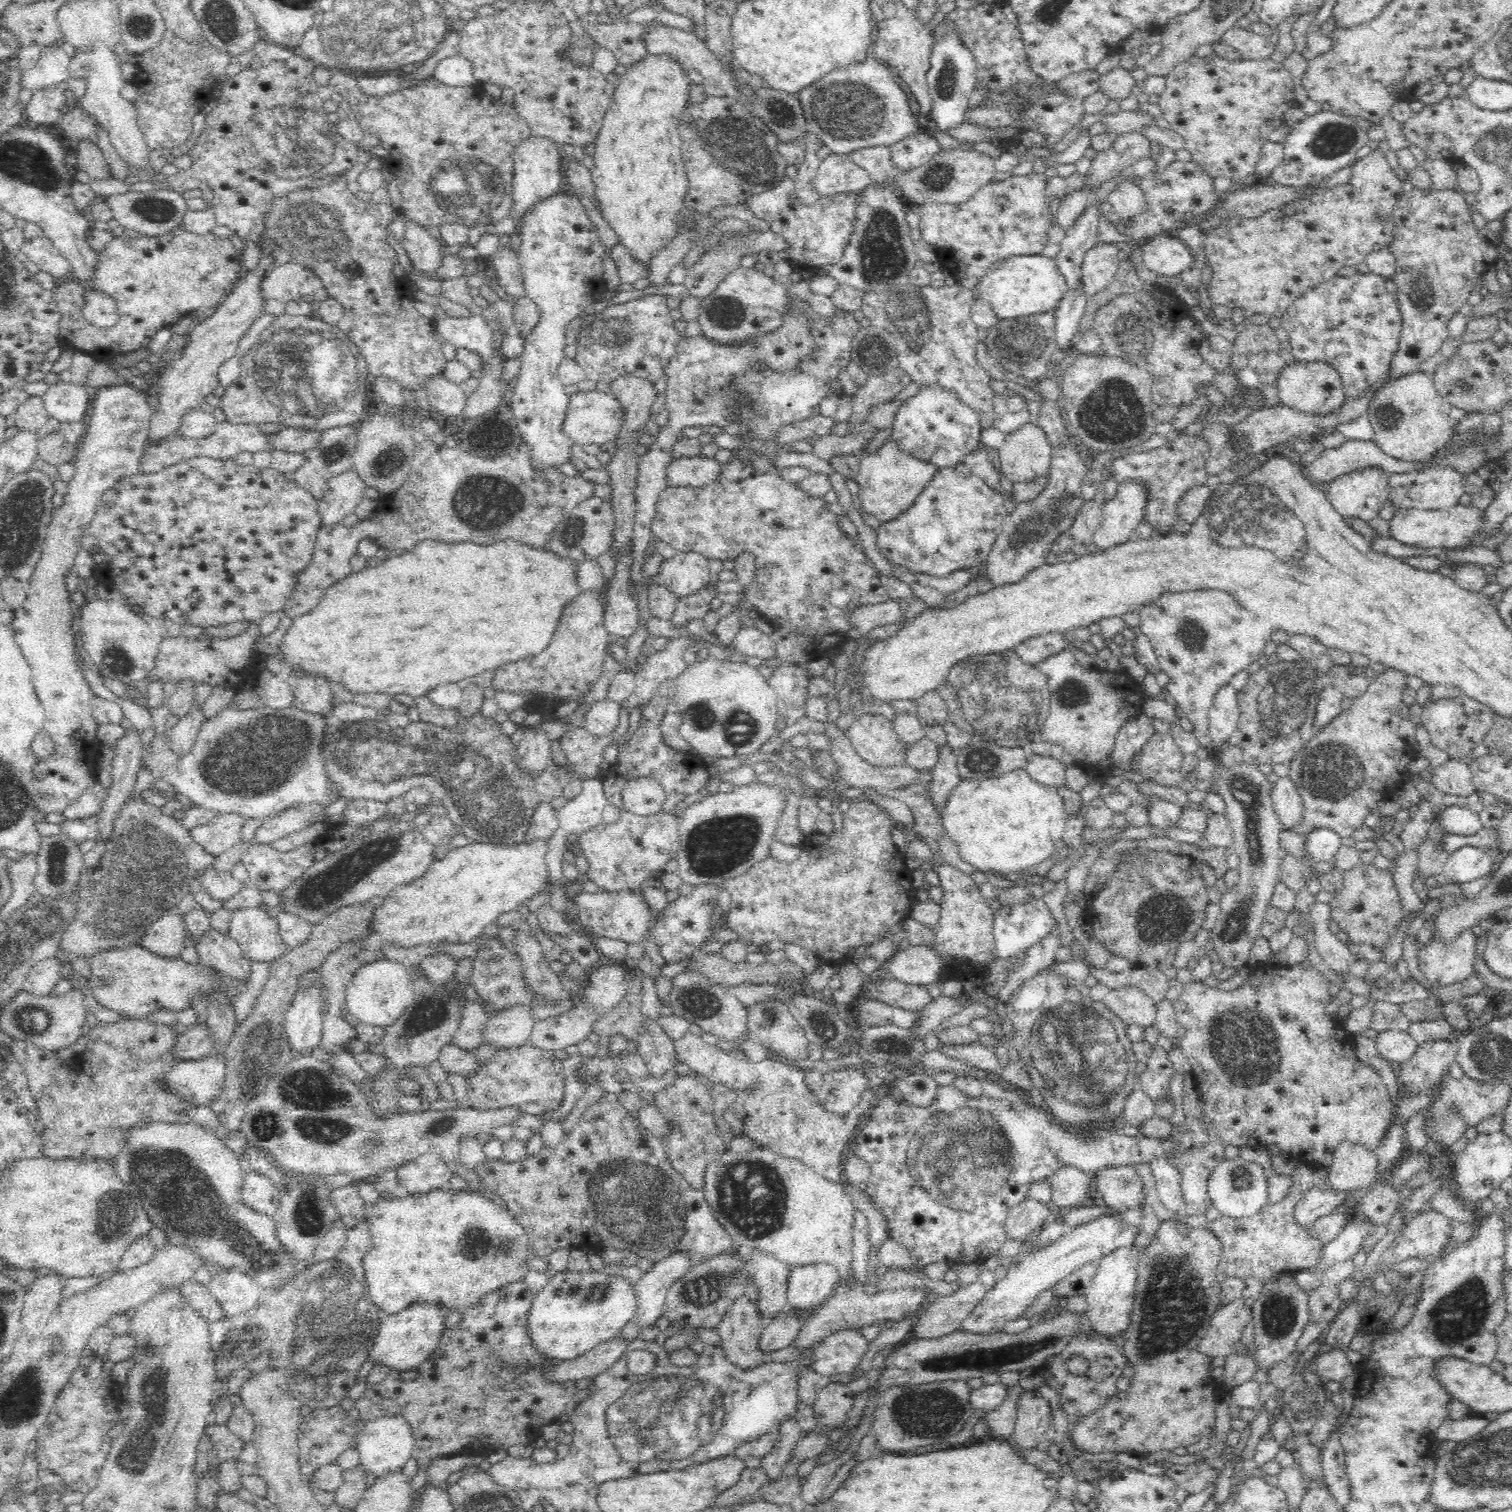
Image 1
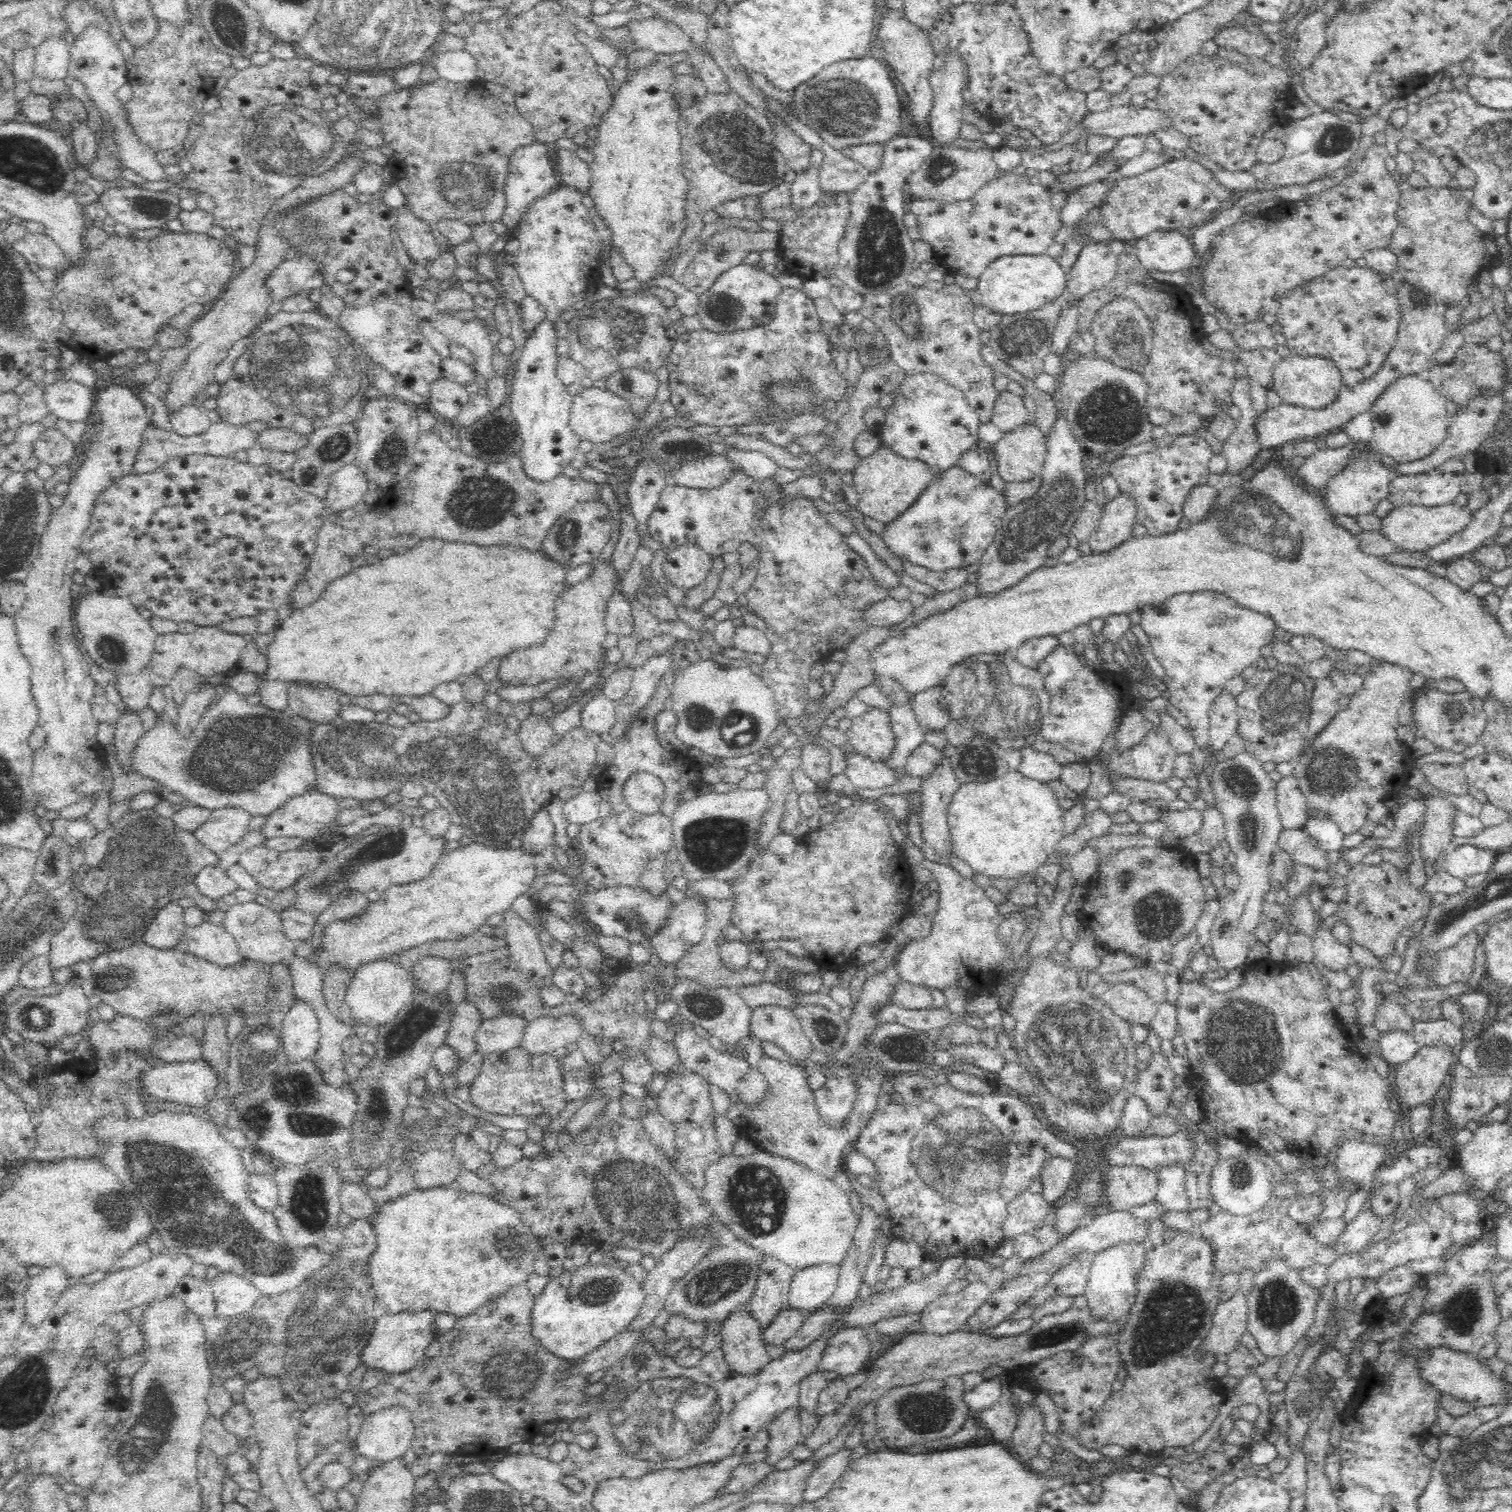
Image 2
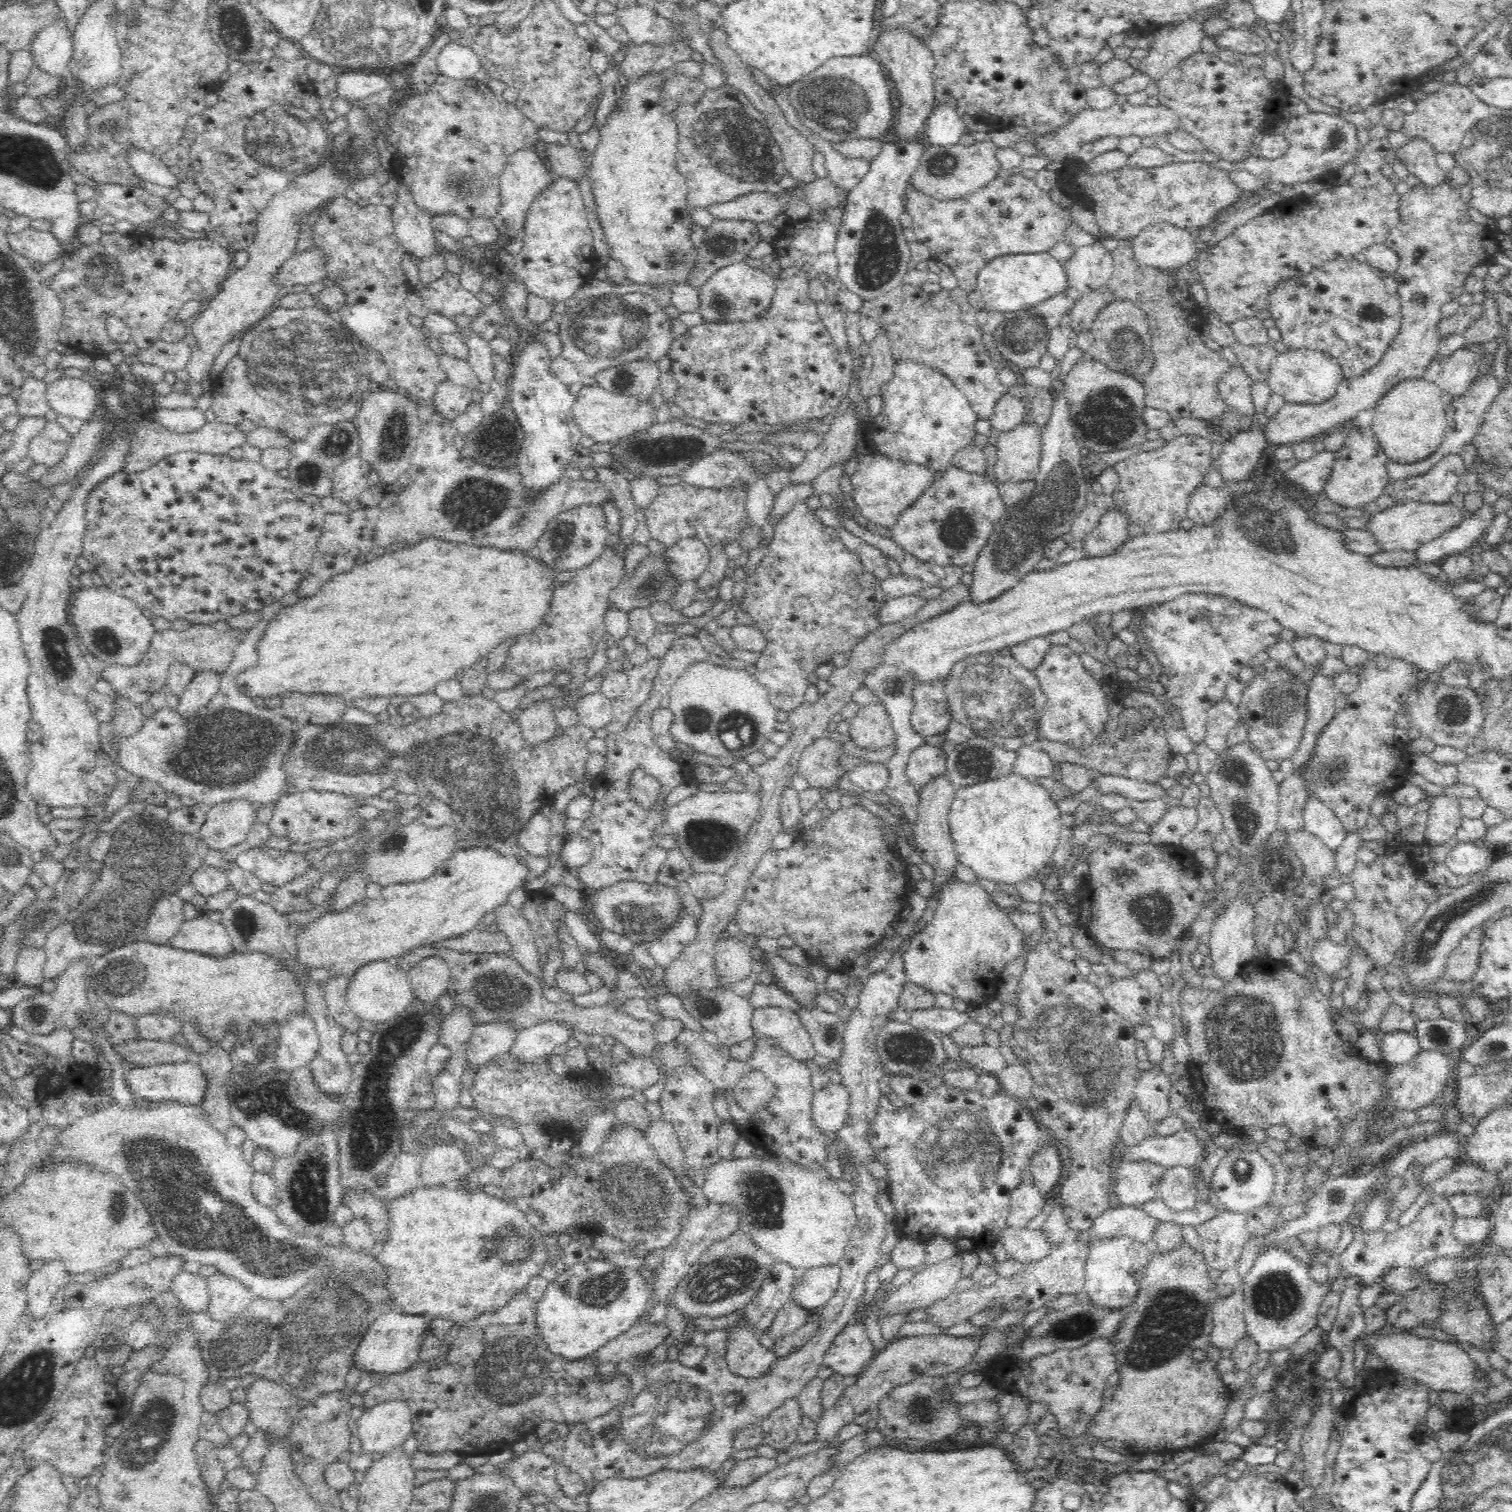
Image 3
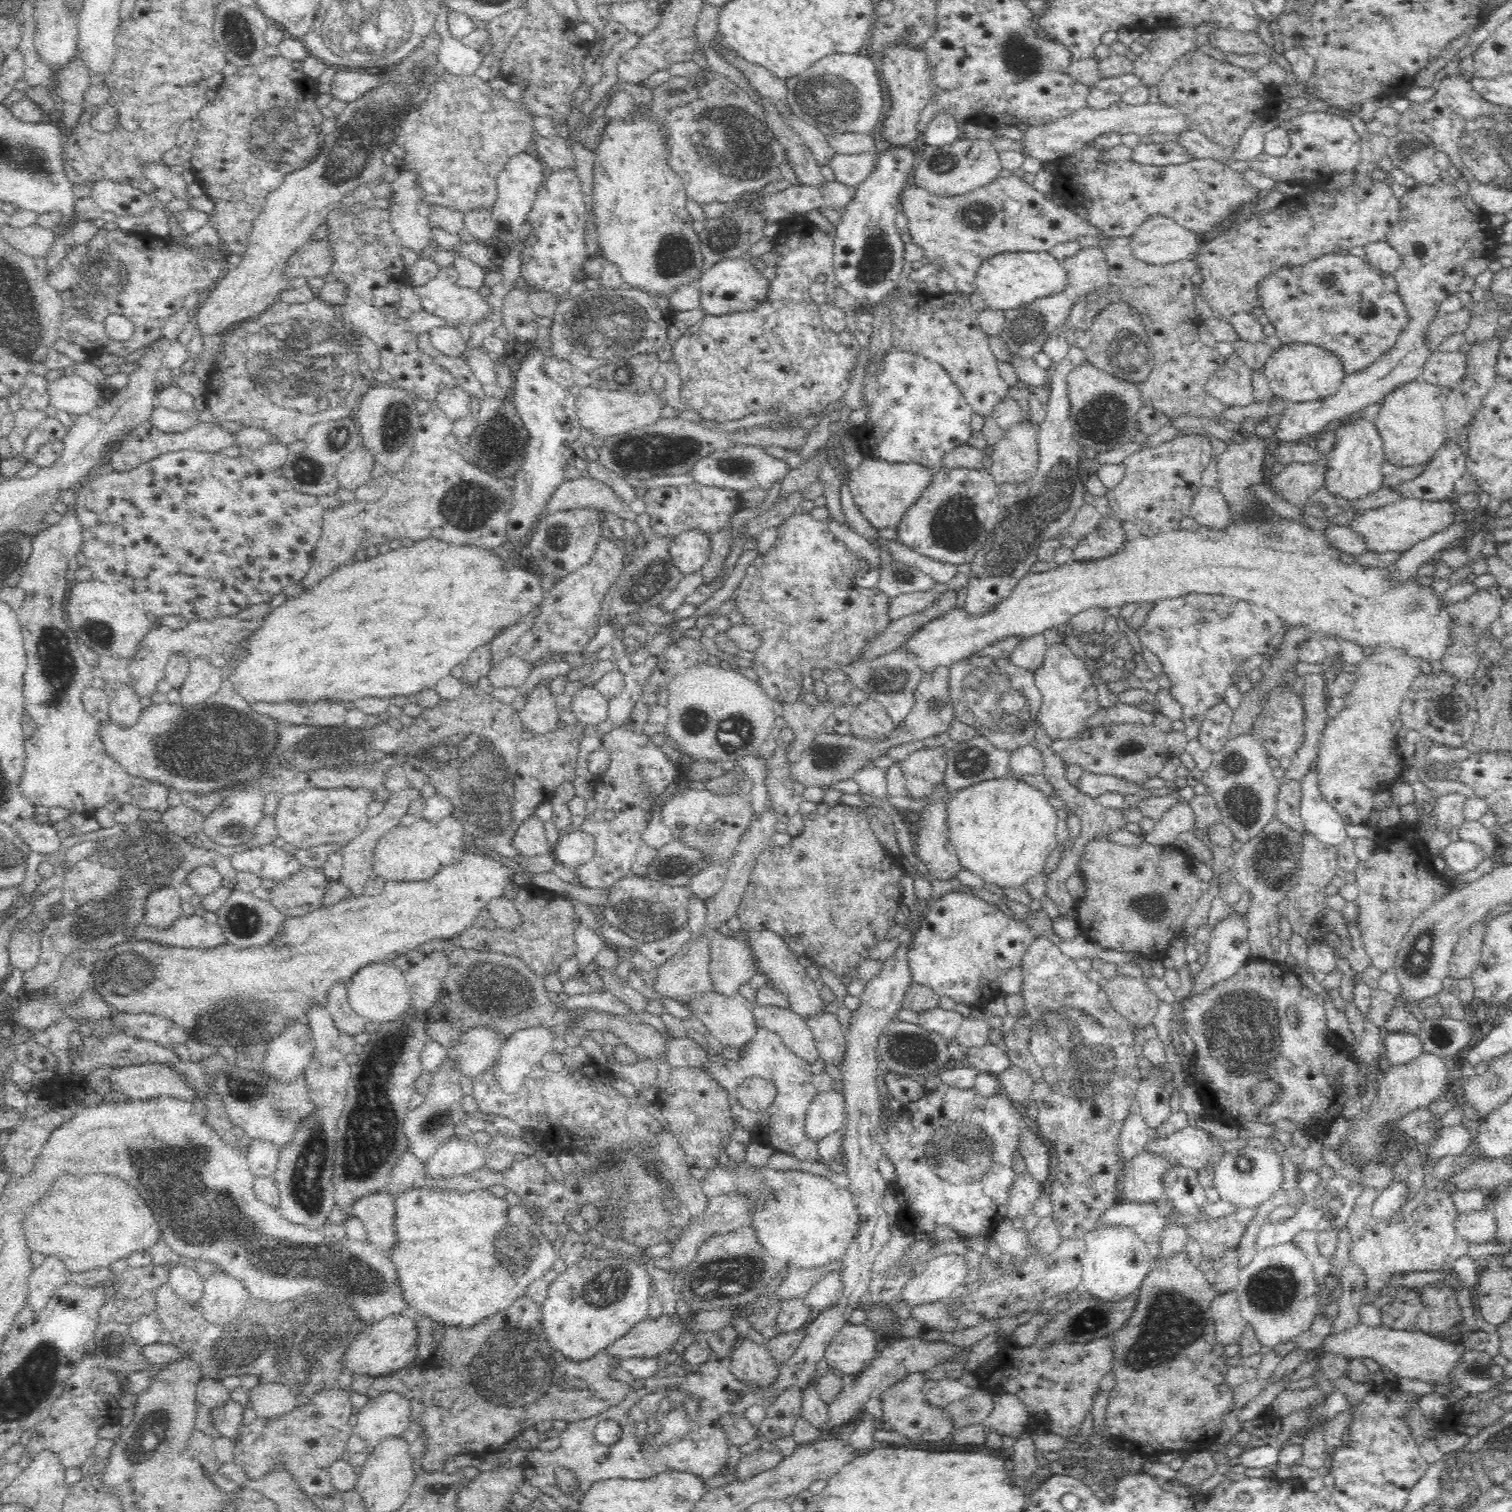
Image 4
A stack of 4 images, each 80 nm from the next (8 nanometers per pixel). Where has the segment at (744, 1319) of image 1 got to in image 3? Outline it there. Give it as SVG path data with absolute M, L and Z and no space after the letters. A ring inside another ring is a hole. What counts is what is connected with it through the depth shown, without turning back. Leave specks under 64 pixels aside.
M748 1323L744 1327L730 1329L726 1356L729 1371L745 1379L762 1379L770 1375L778 1358L759 1342L756 1330Z

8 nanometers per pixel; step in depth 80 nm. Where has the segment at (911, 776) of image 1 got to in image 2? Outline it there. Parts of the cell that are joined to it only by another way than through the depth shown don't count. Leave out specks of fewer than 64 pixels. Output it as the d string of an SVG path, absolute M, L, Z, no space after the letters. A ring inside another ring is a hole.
M846 754L845 773L858 789L876 790L896 783L894 769L887 766L884 760L866 759L861 755Z

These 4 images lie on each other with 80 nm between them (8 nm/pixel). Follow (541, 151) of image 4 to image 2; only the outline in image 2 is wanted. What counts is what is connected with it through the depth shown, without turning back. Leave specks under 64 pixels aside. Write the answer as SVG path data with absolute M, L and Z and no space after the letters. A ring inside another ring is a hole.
M561 148L556 150L556 162L553 168L559 182L571 184L583 192L588 192L589 164L576 155L576 150Z

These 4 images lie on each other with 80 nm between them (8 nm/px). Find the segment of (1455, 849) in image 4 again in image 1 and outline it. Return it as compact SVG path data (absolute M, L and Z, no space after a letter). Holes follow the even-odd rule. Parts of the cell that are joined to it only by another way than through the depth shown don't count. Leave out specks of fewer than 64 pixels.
M1462 846L1452 853L1449 853L1442 873L1452 882L1468 882L1491 874L1494 870L1492 851L1481 849L1476 846Z

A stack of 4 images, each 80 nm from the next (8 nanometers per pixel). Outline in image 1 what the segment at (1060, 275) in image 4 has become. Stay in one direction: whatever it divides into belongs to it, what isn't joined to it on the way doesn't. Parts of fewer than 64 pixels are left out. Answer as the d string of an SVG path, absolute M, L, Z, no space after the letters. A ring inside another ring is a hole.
M1040 253L1008 256L996 261L976 289L979 290L978 300L990 305L998 318L1016 318L1054 308L1067 293L1069 286L1055 259Z

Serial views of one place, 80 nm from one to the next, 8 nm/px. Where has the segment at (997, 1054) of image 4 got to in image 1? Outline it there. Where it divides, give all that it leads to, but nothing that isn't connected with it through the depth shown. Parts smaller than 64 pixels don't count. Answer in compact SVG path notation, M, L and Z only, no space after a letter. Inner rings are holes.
M980 1042L977 1044L966 1043L954 1045L939 1045L939 1050L944 1054L963 1061L969 1068L976 1066L990 1075L997 1075L1002 1066L996 1057L996 1049L986 1047Z

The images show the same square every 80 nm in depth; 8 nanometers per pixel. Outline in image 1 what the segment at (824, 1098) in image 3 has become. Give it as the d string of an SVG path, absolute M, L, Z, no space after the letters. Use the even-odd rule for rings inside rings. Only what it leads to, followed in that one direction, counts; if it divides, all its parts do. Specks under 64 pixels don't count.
M862 1065L823 1074L823 1086L814 1094L824 1113L842 1118L856 1108L868 1084L866 1077L860 1072L864 1069L866 1066Z

